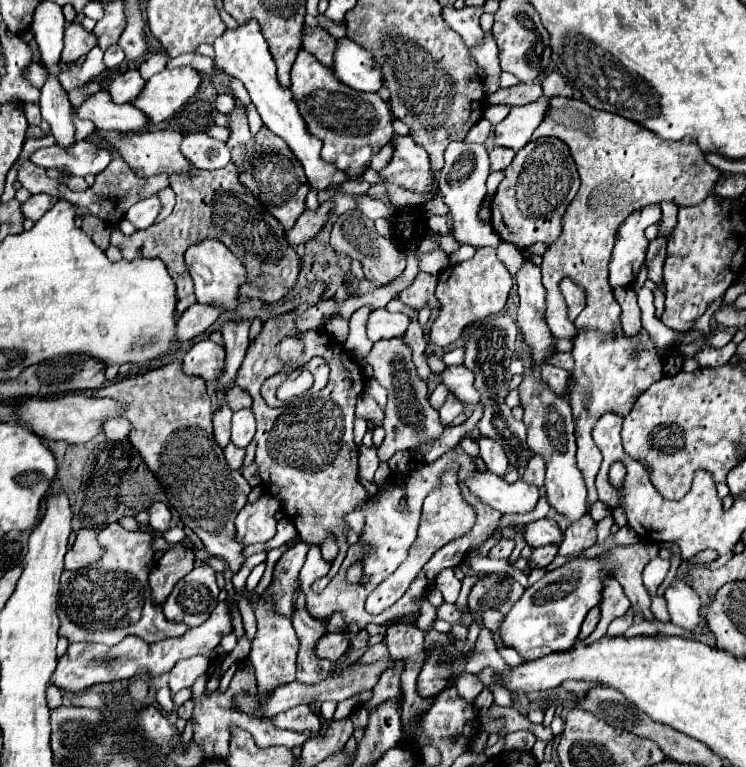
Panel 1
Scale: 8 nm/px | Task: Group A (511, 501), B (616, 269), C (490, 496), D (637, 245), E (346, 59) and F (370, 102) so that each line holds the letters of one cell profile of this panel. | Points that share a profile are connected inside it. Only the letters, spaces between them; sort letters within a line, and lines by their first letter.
A C
B D
E
F

